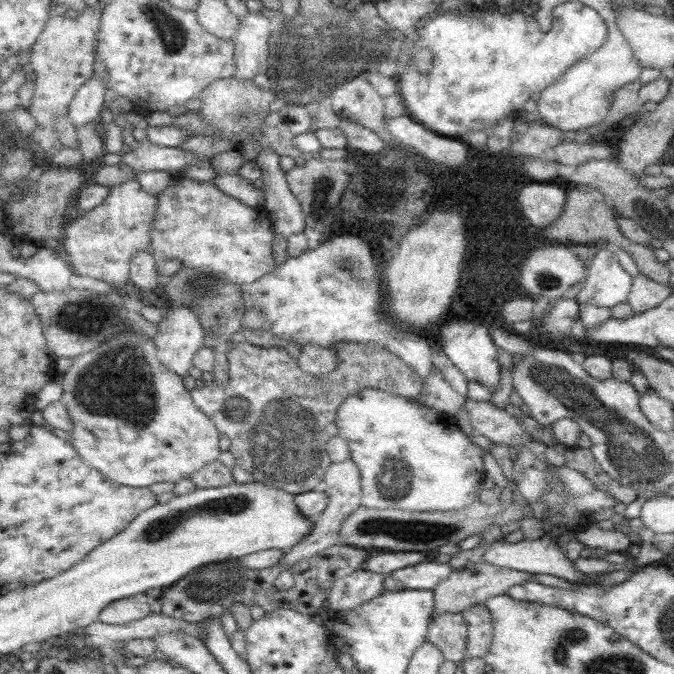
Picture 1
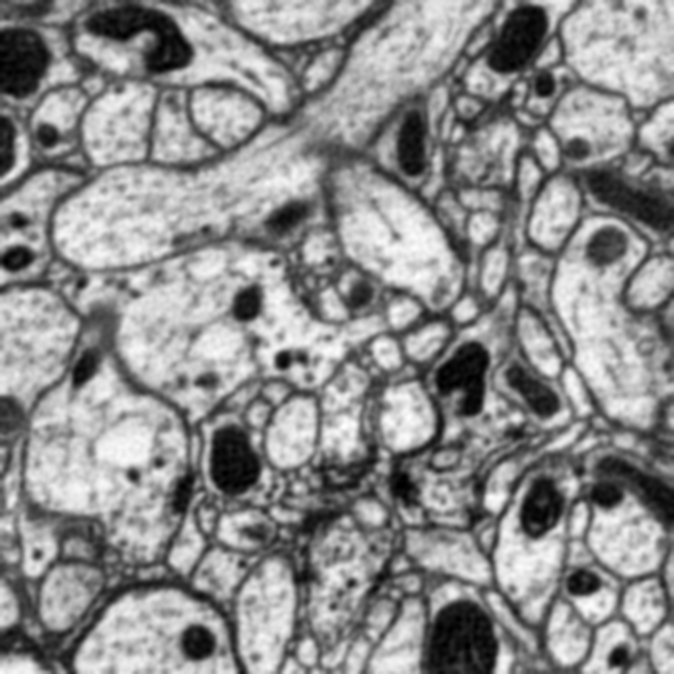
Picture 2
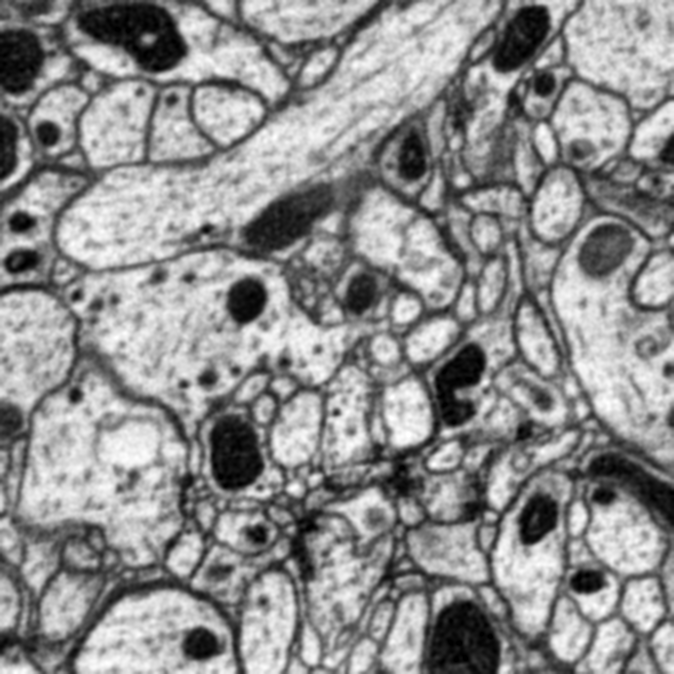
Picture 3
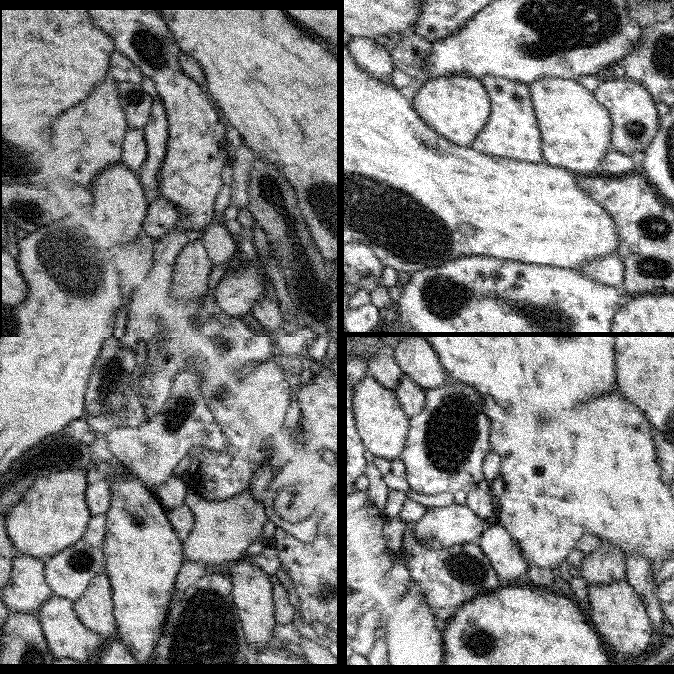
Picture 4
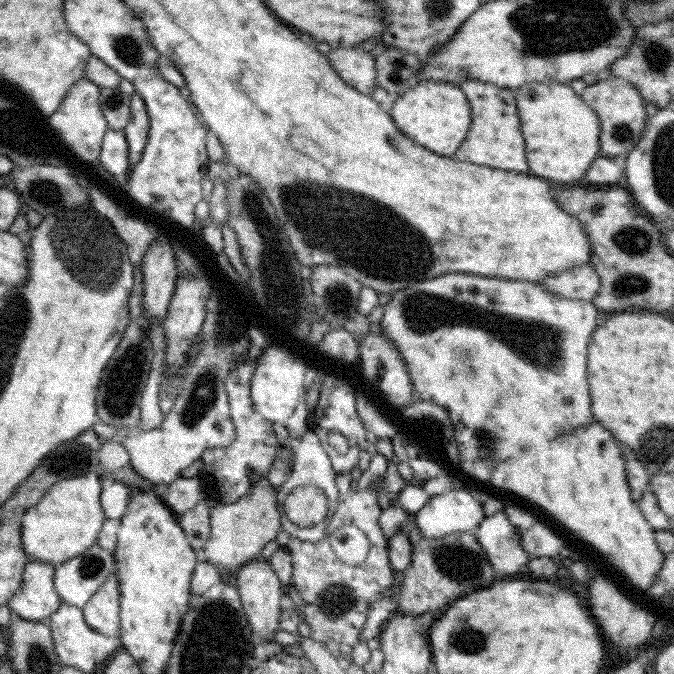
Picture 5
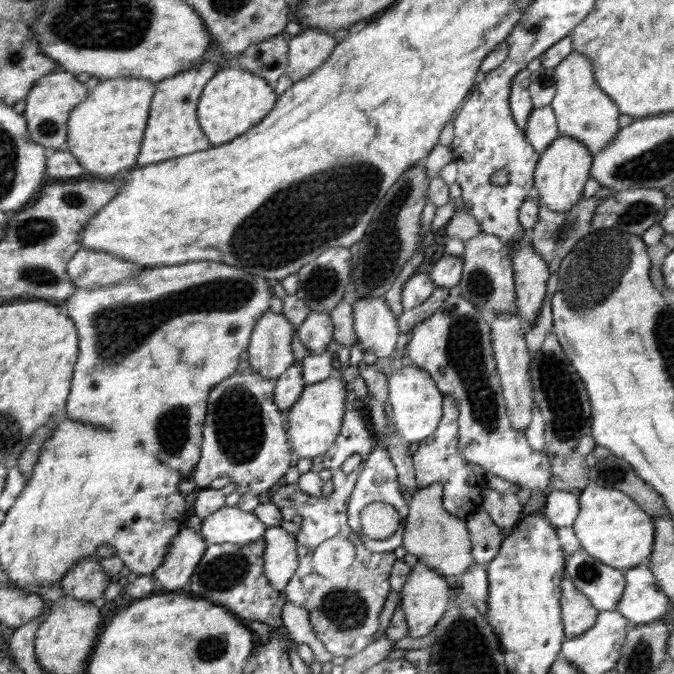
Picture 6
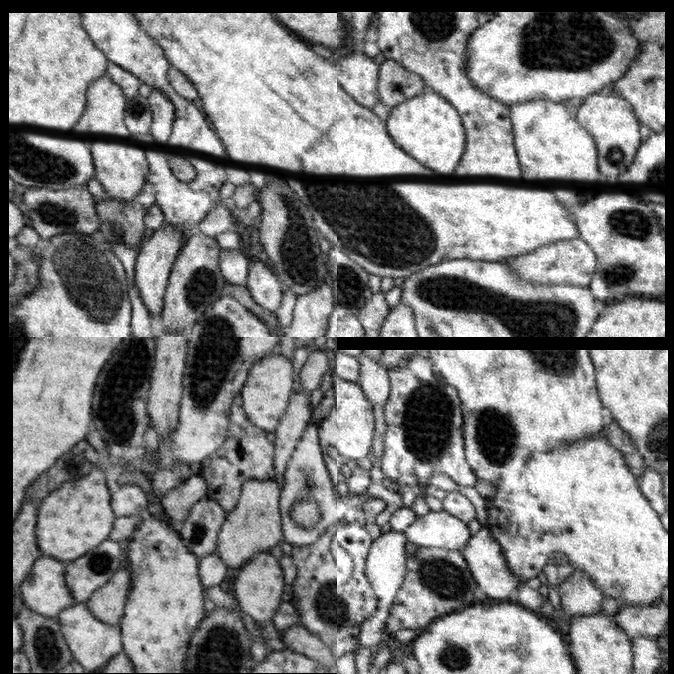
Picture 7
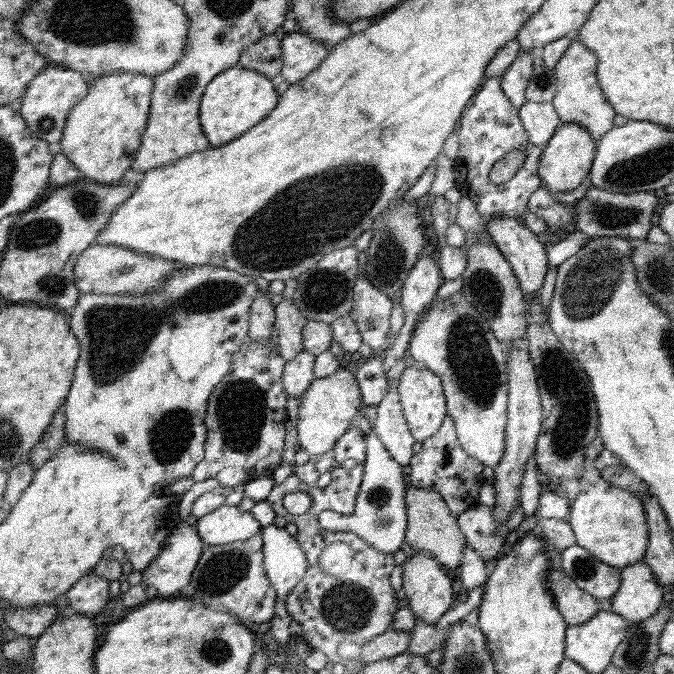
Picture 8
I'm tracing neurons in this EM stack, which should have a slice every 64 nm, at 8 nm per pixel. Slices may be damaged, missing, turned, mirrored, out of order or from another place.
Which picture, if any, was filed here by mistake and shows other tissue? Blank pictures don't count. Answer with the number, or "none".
1

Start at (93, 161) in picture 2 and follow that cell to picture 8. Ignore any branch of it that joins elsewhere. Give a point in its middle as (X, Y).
(105, 132)

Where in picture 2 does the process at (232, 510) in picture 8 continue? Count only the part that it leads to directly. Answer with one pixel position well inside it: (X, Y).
(249, 530)

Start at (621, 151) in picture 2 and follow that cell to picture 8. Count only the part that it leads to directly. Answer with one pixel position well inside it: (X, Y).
(580, 100)

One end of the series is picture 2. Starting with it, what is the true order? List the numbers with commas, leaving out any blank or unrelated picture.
2, 3, 4, 5, 6, 7, 8

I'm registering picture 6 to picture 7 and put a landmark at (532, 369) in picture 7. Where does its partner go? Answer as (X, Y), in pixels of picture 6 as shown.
(136, 368)

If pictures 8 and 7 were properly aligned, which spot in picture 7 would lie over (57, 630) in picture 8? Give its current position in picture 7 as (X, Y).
(610, 638)

